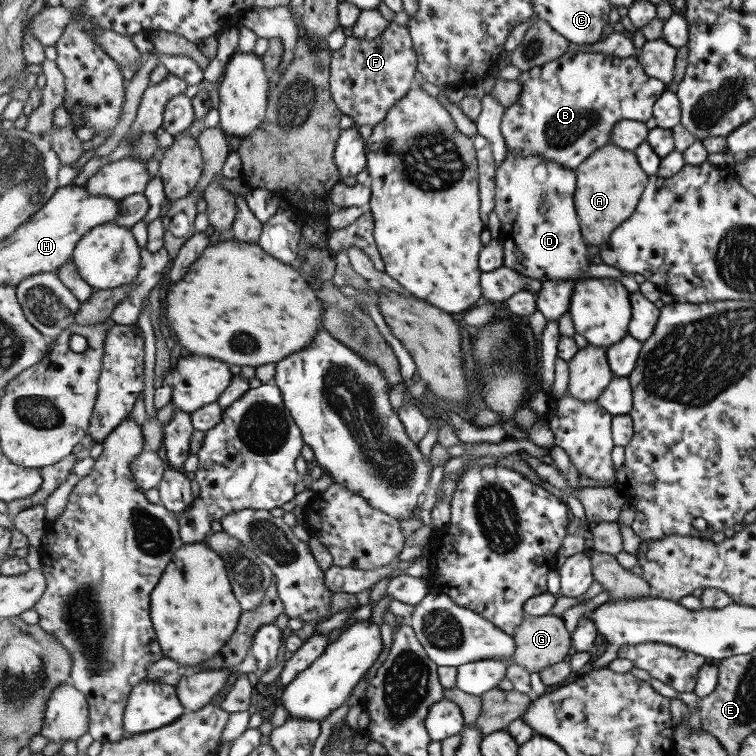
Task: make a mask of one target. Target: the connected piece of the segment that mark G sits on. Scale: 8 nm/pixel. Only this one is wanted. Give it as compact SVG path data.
M550 614L543 616L527 615L514 637L515 643L517 643L515 662L527 667L532 673L540 673L554 664L569 660L569 652L574 646L572 634L567 630L567 626L565 626L561 616Z

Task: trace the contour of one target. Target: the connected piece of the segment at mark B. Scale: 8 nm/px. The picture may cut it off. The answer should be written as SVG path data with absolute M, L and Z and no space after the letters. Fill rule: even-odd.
M568 51L561 56L561 58L557 58L557 60L522 72L516 80L523 84L523 94L521 94L521 98L519 98L513 106L510 106L507 109L501 122L501 133L503 133L505 142L508 144L508 153L515 151L515 154L513 155L523 155L523 157L525 157L525 155L541 155L541 157L561 163L561 165L569 166L569 168L573 168L573 170L575 170L579 164L583 164L583 162L585 162L585 160L587 160L587 158L589 158L589 156L591 156L591 154L596 150L599 150L612 142L613 127L621 122L621 120L638 120L639 122L647 122L647 120L651 120L651 118L654 117L655 103L667 90L667 83L649 76L637 56L619 58L601 52Z

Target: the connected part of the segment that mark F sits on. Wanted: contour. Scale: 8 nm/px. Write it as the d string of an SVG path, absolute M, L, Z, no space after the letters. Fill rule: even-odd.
M391 22L390 26L373 40L361 40L357 36L348 36L346 44L341 50L335 50L329 64L329 88L340 106L344 115L355 119L355 125L369 124L372 128L384 121L389 110L407 95L411 87L415 86L413 78L418 70L417 51L410 34L409 27L401 26L397 22Z

